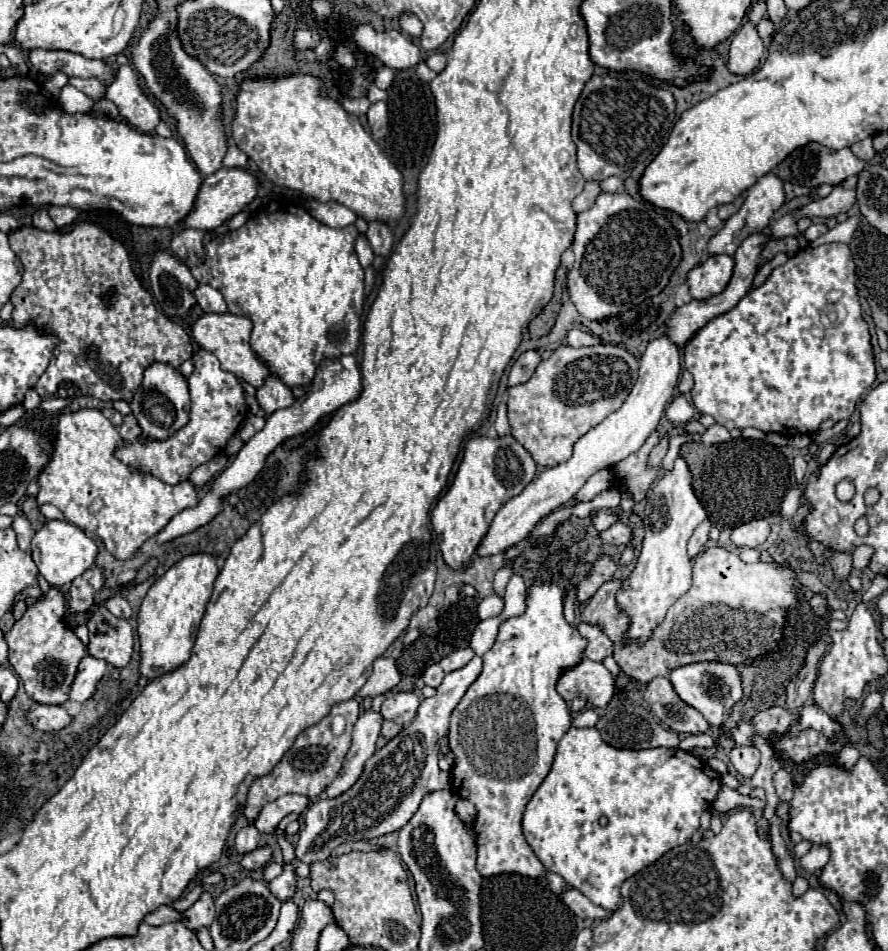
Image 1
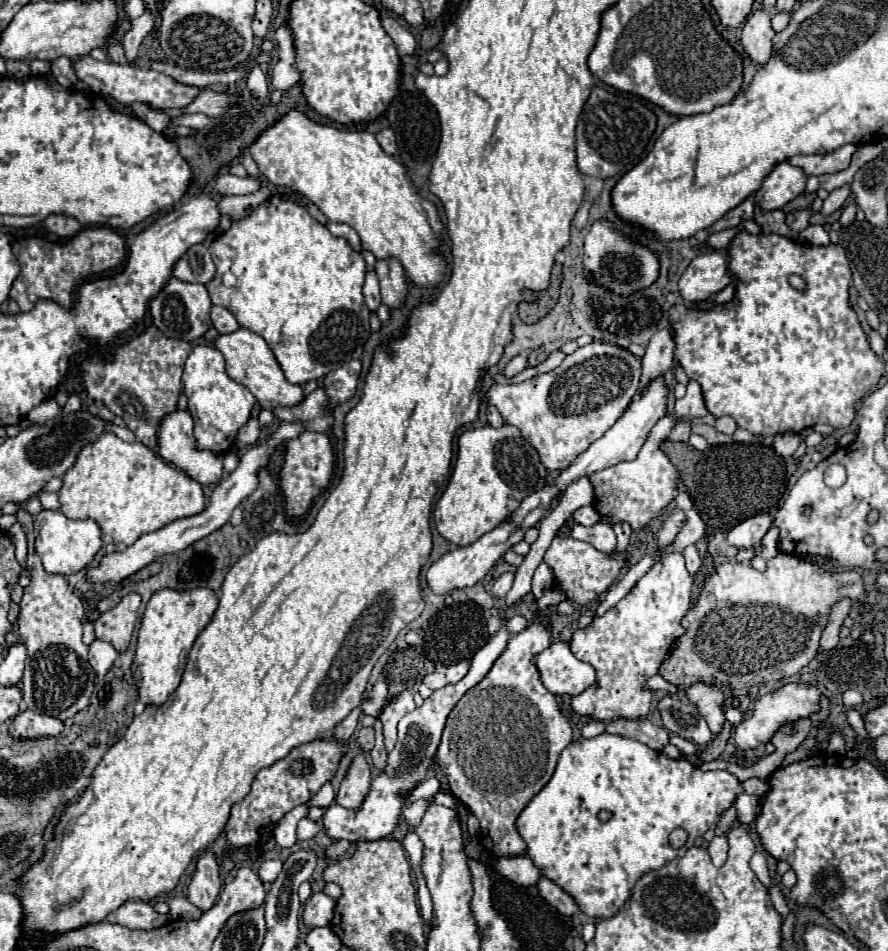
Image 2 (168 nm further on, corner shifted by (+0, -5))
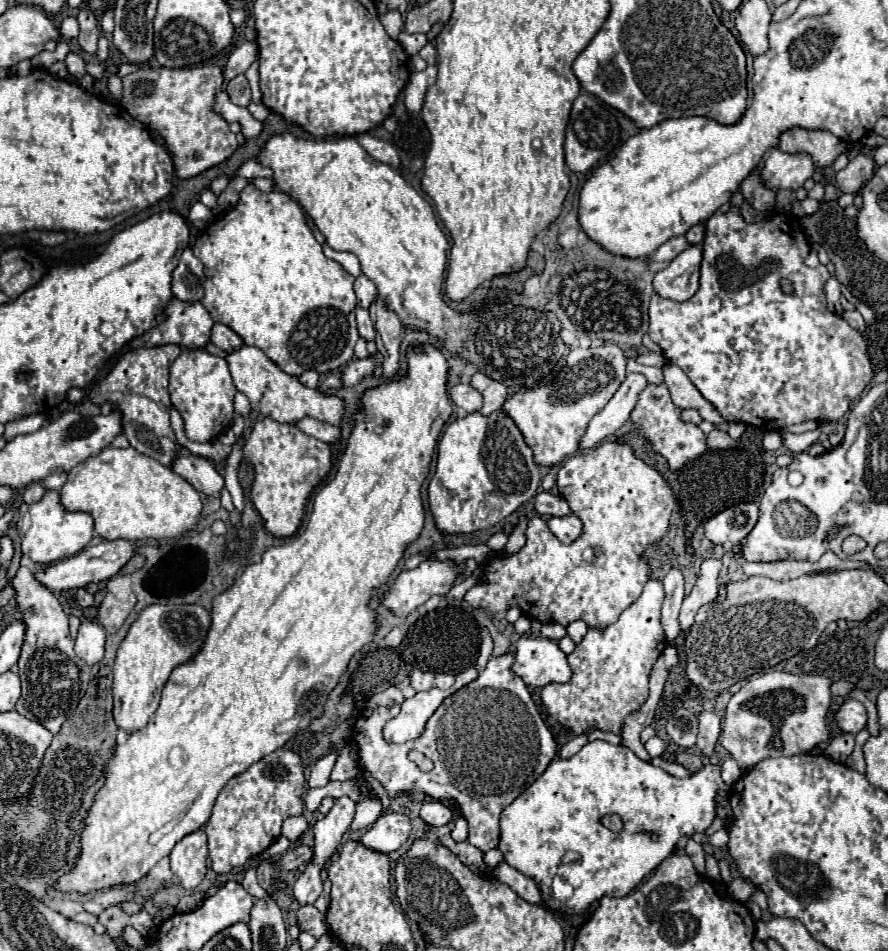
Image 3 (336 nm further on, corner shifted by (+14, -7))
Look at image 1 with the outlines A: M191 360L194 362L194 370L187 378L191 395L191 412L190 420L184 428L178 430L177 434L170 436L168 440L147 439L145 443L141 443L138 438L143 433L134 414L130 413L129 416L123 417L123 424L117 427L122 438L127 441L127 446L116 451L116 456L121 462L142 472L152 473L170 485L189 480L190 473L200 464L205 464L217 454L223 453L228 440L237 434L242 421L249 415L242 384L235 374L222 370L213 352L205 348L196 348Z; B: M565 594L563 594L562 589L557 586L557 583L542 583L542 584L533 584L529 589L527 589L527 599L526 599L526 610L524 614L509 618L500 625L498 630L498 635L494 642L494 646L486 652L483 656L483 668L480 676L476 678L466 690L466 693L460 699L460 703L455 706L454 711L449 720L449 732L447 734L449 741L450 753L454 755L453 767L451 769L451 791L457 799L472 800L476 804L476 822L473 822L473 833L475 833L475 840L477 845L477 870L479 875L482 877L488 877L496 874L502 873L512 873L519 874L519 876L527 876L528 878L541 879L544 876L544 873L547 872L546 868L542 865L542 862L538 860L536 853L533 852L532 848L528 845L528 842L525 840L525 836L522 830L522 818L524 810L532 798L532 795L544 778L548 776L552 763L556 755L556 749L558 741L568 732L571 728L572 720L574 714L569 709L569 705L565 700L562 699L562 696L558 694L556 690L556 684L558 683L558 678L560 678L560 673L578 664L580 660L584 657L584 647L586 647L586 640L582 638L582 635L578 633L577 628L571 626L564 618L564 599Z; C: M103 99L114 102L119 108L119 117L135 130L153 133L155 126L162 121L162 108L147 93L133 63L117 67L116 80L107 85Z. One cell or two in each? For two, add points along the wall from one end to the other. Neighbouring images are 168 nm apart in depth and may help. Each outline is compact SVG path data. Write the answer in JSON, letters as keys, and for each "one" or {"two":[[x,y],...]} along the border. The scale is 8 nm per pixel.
{"A":"one","B":"one","C":"one"}

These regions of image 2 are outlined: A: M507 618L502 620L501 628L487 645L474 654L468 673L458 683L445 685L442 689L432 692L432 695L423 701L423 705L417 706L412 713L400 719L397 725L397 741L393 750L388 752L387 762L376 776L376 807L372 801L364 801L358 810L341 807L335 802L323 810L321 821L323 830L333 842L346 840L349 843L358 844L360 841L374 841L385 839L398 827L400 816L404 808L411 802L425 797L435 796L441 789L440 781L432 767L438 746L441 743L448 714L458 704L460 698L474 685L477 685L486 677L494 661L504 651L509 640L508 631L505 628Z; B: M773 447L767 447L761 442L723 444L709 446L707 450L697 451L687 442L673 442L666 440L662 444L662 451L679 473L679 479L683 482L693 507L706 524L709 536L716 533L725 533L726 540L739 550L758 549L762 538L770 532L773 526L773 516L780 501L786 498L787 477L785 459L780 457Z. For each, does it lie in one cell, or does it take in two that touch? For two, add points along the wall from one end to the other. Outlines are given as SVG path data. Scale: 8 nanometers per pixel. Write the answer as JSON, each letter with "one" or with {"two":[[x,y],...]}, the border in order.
{"A":{"two":[[431,771],[407,796],[411,801]]},"B":{"two":[[772,516],[769,513],[755,514],[742,522],[738,522],[726,534]]}}

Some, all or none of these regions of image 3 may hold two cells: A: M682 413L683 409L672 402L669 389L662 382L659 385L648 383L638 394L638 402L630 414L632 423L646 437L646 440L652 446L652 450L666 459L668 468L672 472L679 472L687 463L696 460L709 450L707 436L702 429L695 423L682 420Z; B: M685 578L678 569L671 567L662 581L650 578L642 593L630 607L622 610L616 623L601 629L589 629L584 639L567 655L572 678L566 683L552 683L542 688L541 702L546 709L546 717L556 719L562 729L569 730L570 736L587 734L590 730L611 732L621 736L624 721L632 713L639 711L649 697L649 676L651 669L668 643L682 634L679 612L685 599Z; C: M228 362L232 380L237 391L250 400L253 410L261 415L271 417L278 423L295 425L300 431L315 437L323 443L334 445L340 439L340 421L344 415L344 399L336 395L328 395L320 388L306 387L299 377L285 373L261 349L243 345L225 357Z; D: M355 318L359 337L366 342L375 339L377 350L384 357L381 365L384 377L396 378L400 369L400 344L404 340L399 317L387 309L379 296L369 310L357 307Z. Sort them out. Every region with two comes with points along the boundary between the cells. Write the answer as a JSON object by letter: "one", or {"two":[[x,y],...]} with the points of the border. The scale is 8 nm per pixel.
{"A":"one","B":{"two":[[661,581],[664,596],[660,607],[660,624],[668,642]]},"C":{"two":[[294,424],[304,416],[312,416],[317,420],[329,422],[338,427]]},"D":{"two":[[369,310],[368,313],[373,326],[374,338]]}}

